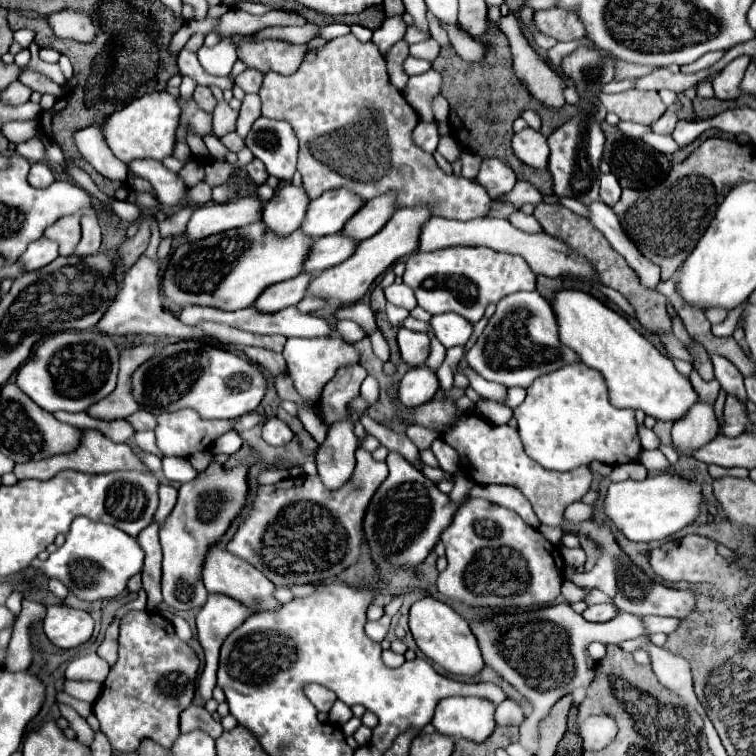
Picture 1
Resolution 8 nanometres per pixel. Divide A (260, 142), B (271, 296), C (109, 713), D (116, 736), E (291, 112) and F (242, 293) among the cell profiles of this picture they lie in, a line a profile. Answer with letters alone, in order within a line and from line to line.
A
B
C D
E
F

